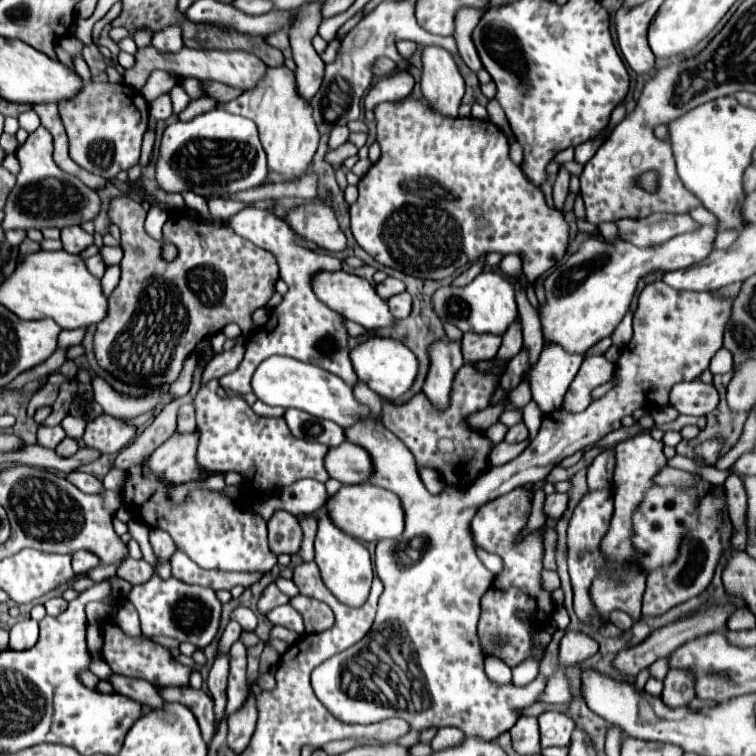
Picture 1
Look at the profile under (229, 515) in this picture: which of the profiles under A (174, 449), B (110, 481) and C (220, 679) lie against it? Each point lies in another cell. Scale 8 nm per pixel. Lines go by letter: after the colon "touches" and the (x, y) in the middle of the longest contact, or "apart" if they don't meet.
A: touches (155, 476)
B: touches (125, 481)
C: apart

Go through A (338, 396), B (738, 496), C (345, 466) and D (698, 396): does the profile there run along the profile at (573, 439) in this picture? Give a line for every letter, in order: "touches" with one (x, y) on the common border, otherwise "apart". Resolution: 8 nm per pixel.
A: touches (358, 423)
B: apart
C: touches (368, 453)
D: touches (677, 383)

